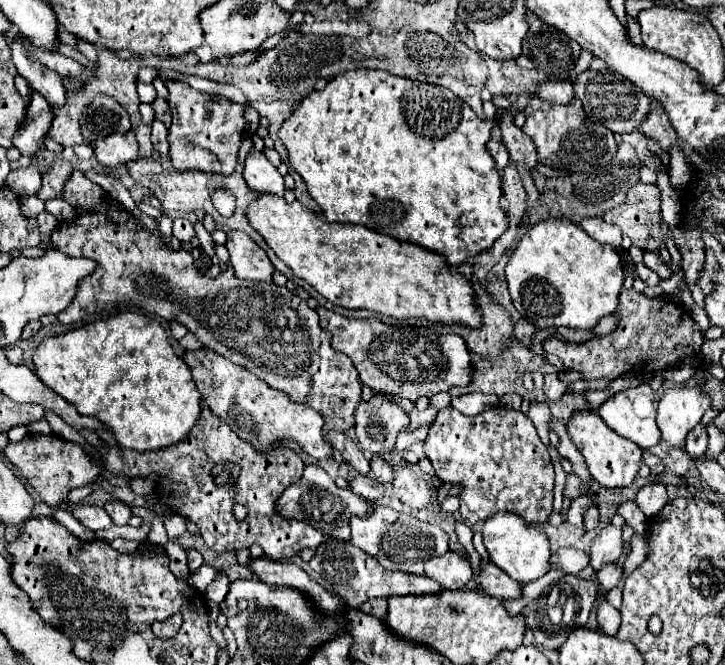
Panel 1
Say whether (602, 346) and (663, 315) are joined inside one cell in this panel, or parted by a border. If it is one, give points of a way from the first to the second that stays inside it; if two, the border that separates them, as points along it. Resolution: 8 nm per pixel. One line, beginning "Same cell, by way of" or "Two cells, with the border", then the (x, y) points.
Same cell, by way of (620, 335), (632, 332), (661, 315)

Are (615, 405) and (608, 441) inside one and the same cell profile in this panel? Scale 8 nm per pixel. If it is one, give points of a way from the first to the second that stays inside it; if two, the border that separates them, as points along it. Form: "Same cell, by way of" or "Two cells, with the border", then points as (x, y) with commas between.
Two cells, with the border (597, 412), (598, 416), (601, 416), (602, 420), (608, 425), (608, 428), (618, 433), (618, 436), (633, 441), (634, 444), (637, 444), (644, 450)

